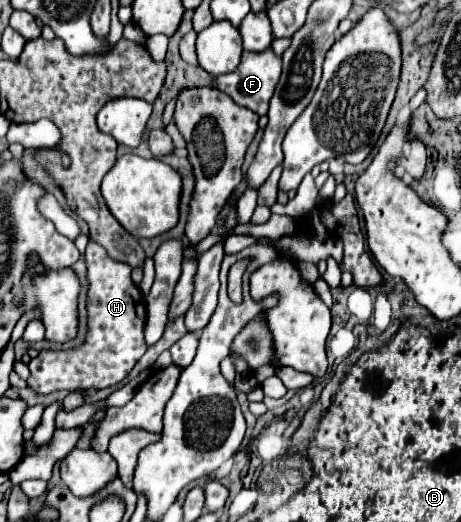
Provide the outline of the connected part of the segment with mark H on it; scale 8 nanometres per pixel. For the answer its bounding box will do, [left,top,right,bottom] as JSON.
[27,242,147,394]

